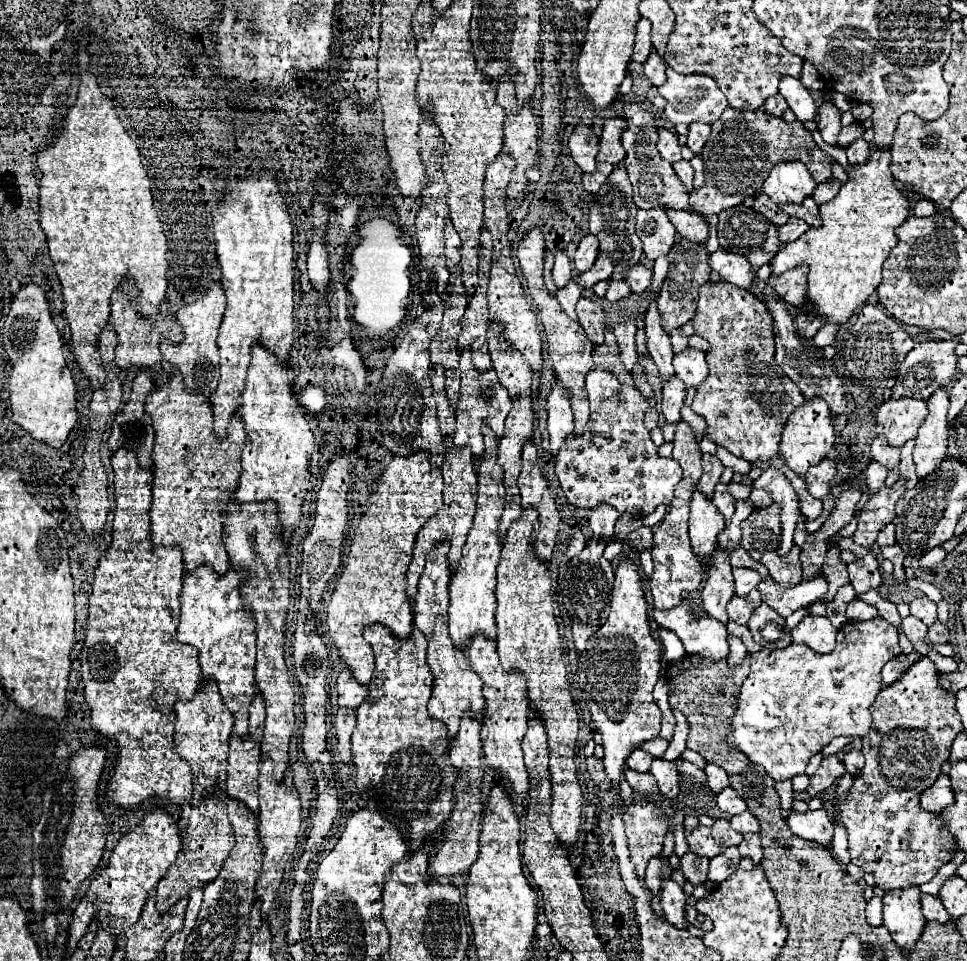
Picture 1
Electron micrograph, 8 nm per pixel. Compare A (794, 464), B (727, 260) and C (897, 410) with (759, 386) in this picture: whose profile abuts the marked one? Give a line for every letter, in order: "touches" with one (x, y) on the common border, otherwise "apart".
A: touches (784, 425)
B: touches (734, 284)
C: apart

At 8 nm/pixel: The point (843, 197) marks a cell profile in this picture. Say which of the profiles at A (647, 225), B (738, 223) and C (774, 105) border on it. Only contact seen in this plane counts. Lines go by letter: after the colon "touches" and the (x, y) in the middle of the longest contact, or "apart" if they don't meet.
A: apart
B: touches (775, 254)
C: apart

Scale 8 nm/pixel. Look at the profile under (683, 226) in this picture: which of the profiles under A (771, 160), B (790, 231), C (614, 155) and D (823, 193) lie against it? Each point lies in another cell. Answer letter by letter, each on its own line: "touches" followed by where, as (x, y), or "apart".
A: touches (699, 214)
B: apart
C: apart
D: apart

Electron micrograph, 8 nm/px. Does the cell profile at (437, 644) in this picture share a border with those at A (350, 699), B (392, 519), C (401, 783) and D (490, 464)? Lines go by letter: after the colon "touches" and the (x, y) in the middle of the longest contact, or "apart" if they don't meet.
A: apart
B: touches (413, 615)
C: touches (432, 683)
D: touches (447, 613)

